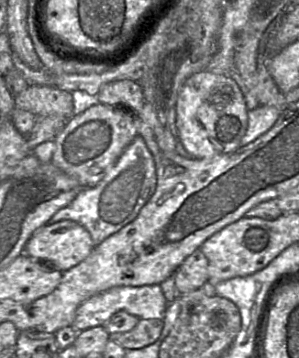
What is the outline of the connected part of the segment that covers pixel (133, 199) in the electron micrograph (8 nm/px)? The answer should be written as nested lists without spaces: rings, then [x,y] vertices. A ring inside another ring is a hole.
[[[137,135],[96,186],[80,191],[69,205],[58,210],[47,223],[75,221],[87,229],[97,246],[138,216],[141,208],[154,194],[156,186],[153,156],[144,139]]]

